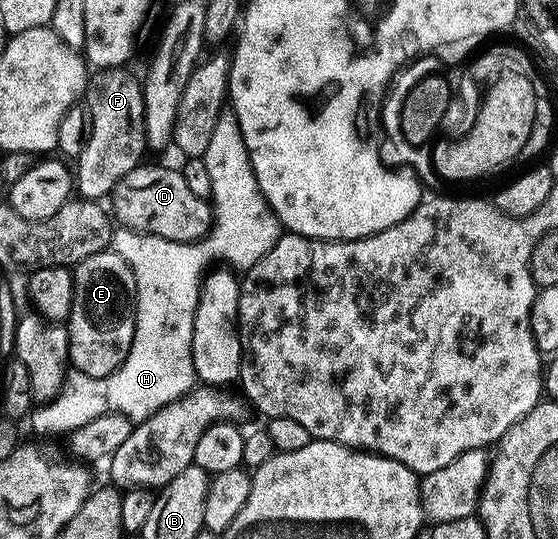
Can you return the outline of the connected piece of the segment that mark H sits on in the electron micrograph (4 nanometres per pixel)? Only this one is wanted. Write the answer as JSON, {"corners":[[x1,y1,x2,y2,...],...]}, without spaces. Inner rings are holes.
{"corners":[[223,110,216,118,216,130,212,130,204,159,212,177,214,225,210,227,209,234,202,240,185,244,159,236,146,236,121,226,113,229,110,248,120,254,124,262,128,262,136,278,138,313,132,346,126,361,112,374,99,380,83,372,67,371,56,398,47,404,37,405,28,417,30,428,36,435,65,437,92,422,92,418,100,418,100,414,109,412,124,414,135,422,147,420,156,414,156,410,179,400,195,387,190,347,194,311,204,273,215,262,234,270,252,267,272,250,272,246,276,246,278,237,284,232,282,223,260,190,260,182,256,182,256,174,248,158,248,146,244,146,244,134,240,134,240,122,233,110]]}

